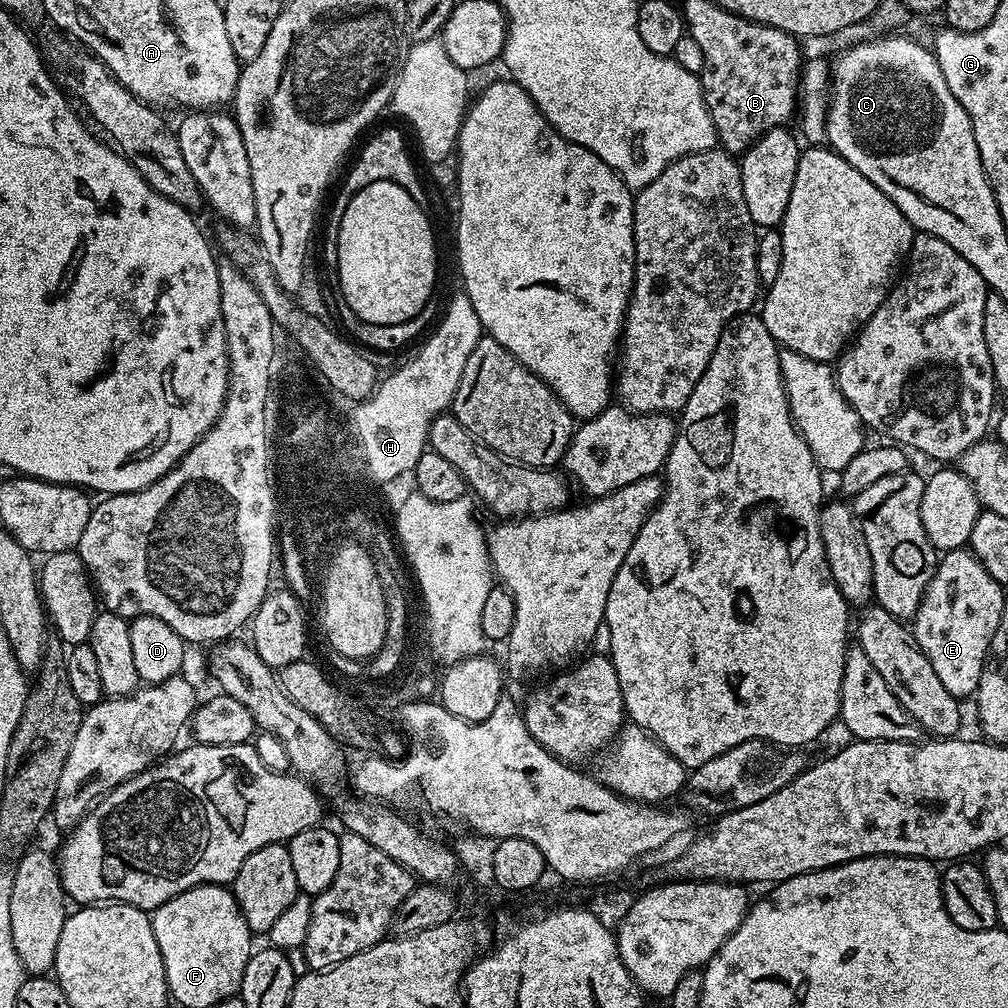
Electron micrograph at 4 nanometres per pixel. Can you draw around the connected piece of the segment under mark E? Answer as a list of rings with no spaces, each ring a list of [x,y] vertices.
[[[955,548],[953,552],[945,552],[939,557],[934,578],[924,591],[924,597],[911,621],[910,629],[922,653],[934,666],[939,681],[957,698],[971,697],[980,684],[984,662],[988,658],[992,639],[1002,618],[1002,606],[1006,603],[1004,592],[1002,585],[994,578],[990,578],[990,574],[986,574],[986,566],[982,566],[982,562],[972,551]]]

